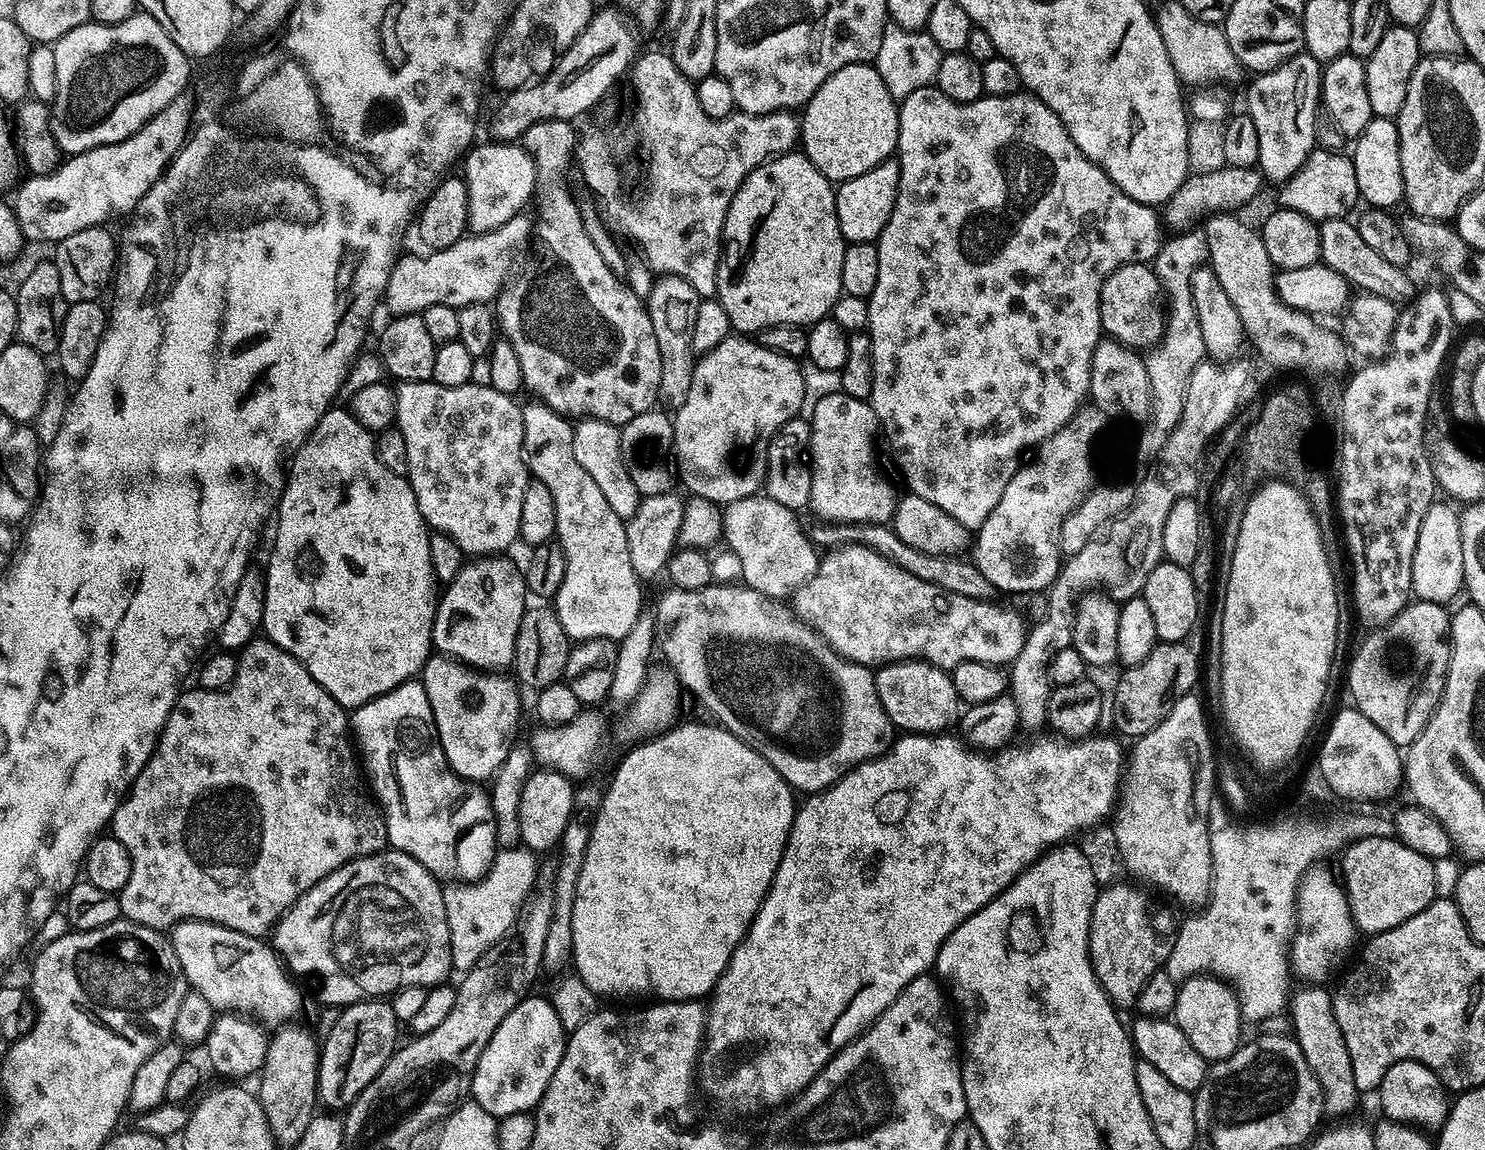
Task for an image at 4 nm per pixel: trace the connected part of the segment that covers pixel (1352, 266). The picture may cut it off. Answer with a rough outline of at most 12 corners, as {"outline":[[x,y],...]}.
{"outline":[[1351,219],[1319,221],[1320,260],[1353,289],[1407,302],[1405,269]]}

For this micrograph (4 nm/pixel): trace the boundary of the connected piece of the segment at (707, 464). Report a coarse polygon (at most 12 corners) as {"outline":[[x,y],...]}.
{"outline":[[728,335],[674,412],[679,483],[721,506],[764,486],[799,417],[793,357]]}

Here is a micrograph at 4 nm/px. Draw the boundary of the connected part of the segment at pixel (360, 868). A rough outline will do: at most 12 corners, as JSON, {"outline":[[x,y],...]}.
{"outline":[[395,850],[307,888],[270,943],[324,1004],[443,984],[444,888]]}

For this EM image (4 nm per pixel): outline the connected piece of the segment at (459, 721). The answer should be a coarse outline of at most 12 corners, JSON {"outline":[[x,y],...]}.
{"outline":[[429,656],[422,683],[446,762],[491,781],[514,745],[517,685]]}

